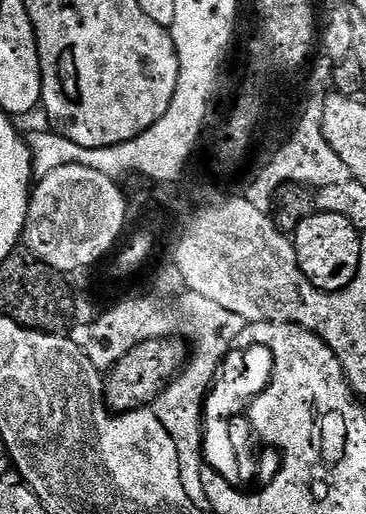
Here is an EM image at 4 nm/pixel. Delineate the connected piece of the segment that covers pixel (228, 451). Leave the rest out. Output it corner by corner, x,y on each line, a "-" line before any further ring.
255,346
245,350
230,351
220,365
220,370
210,385
209,393
205,398
202,412
202,457
221,476
226,483
235,484
241,476
241,466
237,460
237,452
232,440
227,434
227,426
231,417
244,411
247,399
252,390
260,390
269,384
273,373
274,356
269,347

